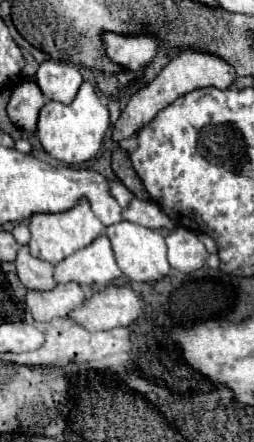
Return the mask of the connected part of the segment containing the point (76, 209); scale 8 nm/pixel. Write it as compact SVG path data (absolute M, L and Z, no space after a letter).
M81 198L73 208L65 210L65 212L59 212L59 214L33 214L31 220L29 220L29 230L31 230L31 242L29 242L31 254L39 260L59 264L67 256L71 256L73 252L89 246L97 236L101 236L105 232L105 226L91 212L89 202L85 198Z

